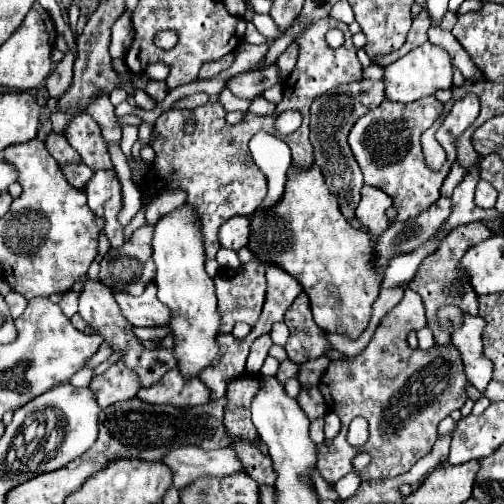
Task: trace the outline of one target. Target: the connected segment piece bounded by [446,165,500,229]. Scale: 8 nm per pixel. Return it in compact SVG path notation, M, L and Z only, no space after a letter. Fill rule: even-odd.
M480 165L476 167L476 171L470 171L470 175L466 175L462 183L454 189L454 195L450 197L454 203L454 211L450 213L450 219L446 219L448 229L474 221L482 221L482 223L500 221L500 215L494 217L494 209L480 209L474 203L474 187L478 185L478 179L480 179Z

